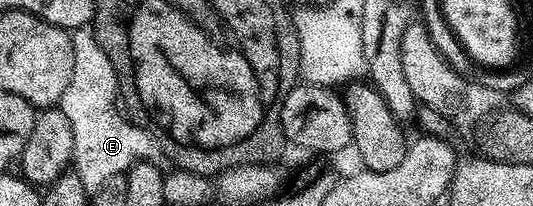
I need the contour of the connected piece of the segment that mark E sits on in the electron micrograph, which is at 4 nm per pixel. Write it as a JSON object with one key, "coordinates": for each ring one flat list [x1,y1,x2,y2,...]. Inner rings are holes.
{"coordinates":[[86,26,84,28,72,29,71,35,73,37,73,53,75,54,75,70,71,70,71,82,67,82,67,90,61,95,60,109,63,114,67,114,67,122,71,122,71,134,73,135,73,163,71,165,72,171,79,178,79,182,83,182,83,186,86,190,92,190,103,186,103,181,107,178,115,178,115,174,120,172,128,172,134,164,144,161,146,158,148,163,155,164,158,166,165,166,170,163,169,156,161,151,161,145,157,143,157,139,147,131,145,128,140,128,135,123,130,122,128,119,121,120,121,116,117,113,117,104,119,108,119,89,117,86,117,75,115,70,111,66,111,58,107,58,107,54,103,50,103,46,99,46,97,41,97,35,93,33,92,27]]}

